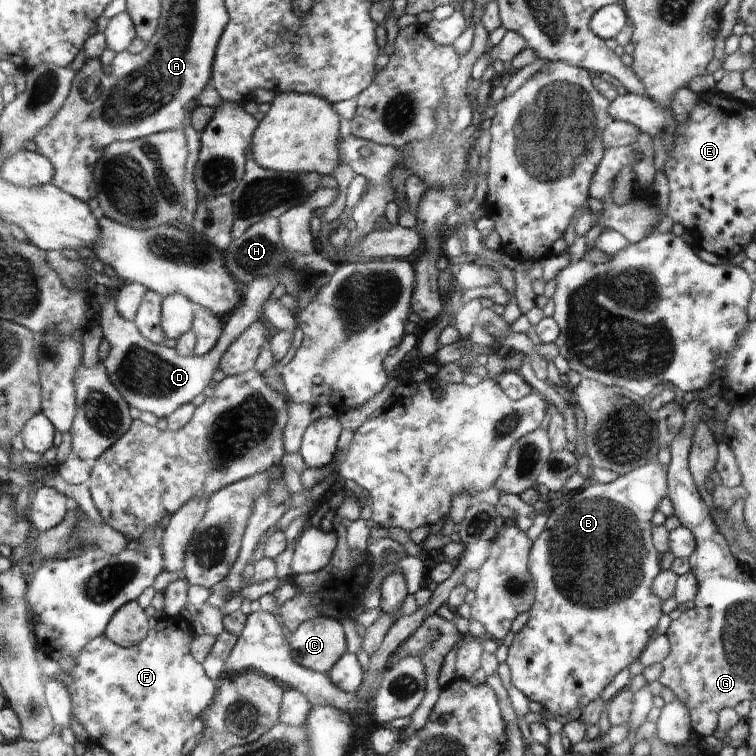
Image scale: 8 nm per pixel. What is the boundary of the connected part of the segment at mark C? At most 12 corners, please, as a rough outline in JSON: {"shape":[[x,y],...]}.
{"shape":[[325,614],[288,641],[295,661],[321,673],[346,652],[344,626]]}

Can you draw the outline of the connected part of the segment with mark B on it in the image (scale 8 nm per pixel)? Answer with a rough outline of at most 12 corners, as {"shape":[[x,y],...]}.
{"shape":[[666,470],[590,481],[530,554],[506,663],[556,716],[656,636]]}

